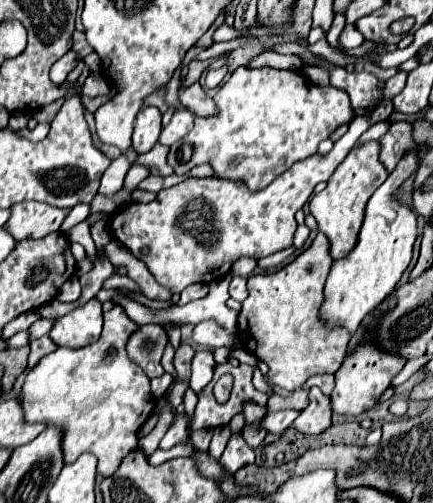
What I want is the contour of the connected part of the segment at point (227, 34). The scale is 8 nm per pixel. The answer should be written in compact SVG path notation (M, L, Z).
M224 23L214 33L213 41L215 43L224 42L235 39L237 37L238 37L238 32L236 32L236 30L234 30L233 27L227 26L227 24Z

